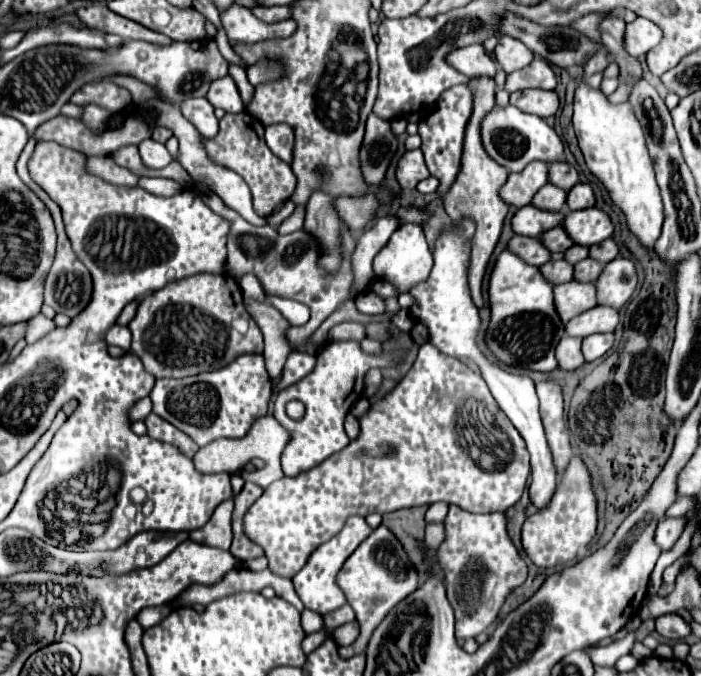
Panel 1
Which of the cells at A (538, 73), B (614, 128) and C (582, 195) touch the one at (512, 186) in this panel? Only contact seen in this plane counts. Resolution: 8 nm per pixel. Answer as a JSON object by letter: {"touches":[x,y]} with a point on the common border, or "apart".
{"A":"apart","B":"apart","C":"apart"}

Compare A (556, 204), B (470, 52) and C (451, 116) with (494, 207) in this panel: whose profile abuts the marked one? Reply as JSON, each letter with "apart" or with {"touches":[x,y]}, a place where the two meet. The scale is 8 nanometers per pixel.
{"A":"apart","B":{"touches":[480,76]},"C":{"touches":[463,139]}}

